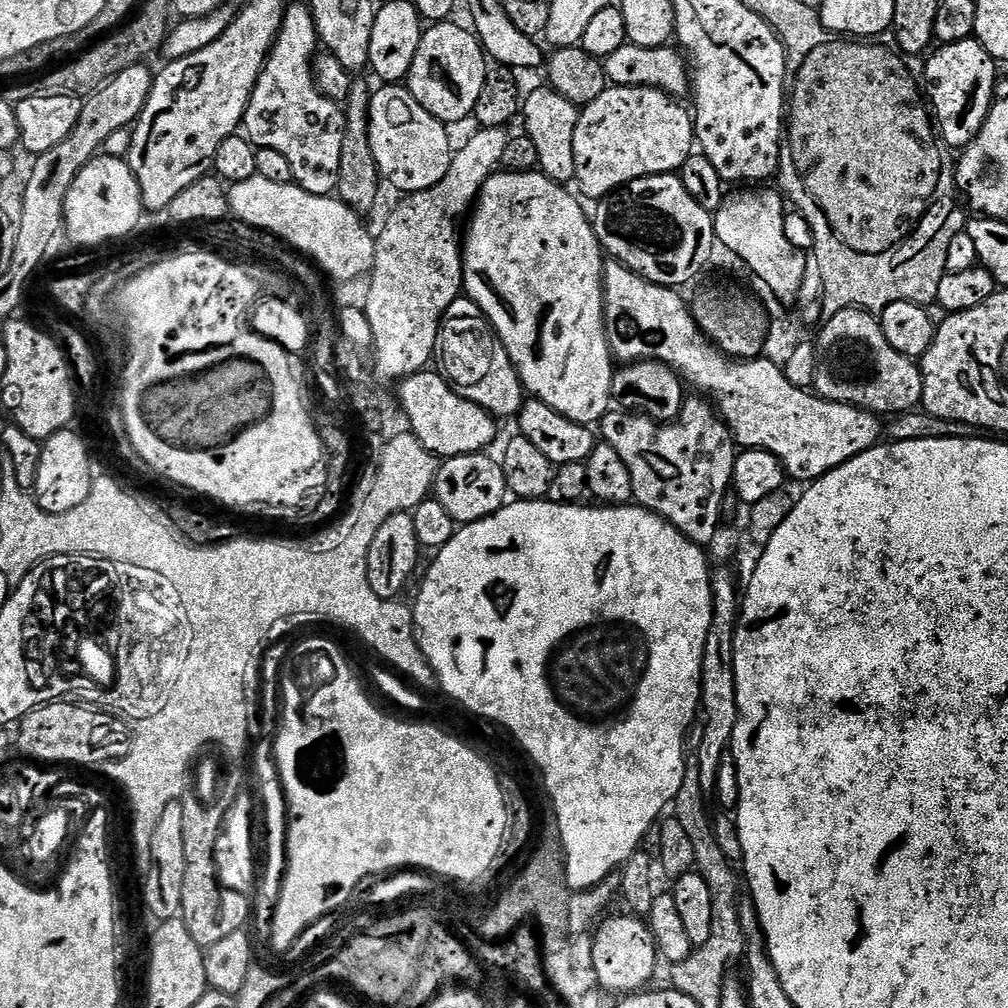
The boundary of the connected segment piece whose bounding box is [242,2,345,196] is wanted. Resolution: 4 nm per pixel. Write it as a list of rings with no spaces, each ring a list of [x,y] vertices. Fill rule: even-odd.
[[[304,2],[289,3],[284,9],[284,21],[276,36],[276,44],[254,86],[242,128],[257,148],[278,150],[278,154],[286,157],[286,162],[290,162],[290,170],[294,170],[294,181],[302,190],[319,196],[330,196],[337,191],[339,182],[345,109],[337,101],[325,96],[316,85],[314,61],[317,55],[318,37],[312,9]]]

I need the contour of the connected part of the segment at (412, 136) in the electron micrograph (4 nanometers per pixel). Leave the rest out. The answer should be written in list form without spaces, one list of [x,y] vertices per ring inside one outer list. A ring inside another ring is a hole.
[[[403,83],[384,84],[372,92],[369,106],[369,140],[374,162],[385,181],[400,191],[411,194],[430,190],[446,178],[454,155],[454,143],[448,137],[449,125],[444,124]]]

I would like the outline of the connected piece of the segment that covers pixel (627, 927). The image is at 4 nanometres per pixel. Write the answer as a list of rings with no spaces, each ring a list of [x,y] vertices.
[[[633,914],[612,916],[600,929],[595,929],[593,940],[592,972],[601,989],[611,994],[635,994],[656,972],[658,955],[656,941],[641,917]]]

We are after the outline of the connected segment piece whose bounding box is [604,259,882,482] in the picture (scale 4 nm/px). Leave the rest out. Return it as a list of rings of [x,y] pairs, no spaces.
[[[609,259],[604,265],[604,329],[613,357],[624,364],[653,359],[672,365],[680,373],[685,385],[692,387],[693,384],[697,393],[714,401],[741,449],[760,448],[764,452],[774,453],[785,473],[793,480],[818,480],[827,472],[834,471],[858,454],[881,443],[882,420],[877,413],[833,400],[823,400],[811,391],[794,386],[790,378],[786,378],[783,367],[772,360],[737,360],[721,352],[696,325],[689,301],[684,301],[680,294],[677,289],[663,288],[661,284],[650,282],[620,261]]]

